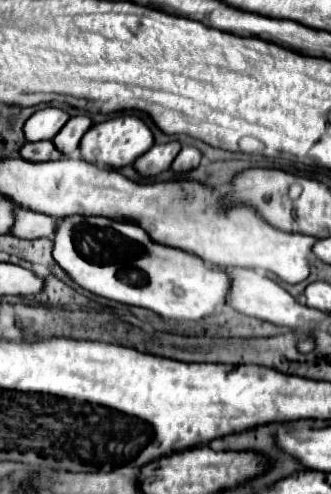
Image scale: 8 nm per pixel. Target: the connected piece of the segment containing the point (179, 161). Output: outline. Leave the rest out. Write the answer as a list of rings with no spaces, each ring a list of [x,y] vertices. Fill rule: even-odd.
[[[185,146],[185,148],[177,154],[177,158],[173,160],[173,166],[171,166],[171,168],[173,168],[175,172],[185,172],[185,170],[197,168],[199,162],[201,162],[201,152],[199,152],[199,148],[195,148],[195,146]]]

